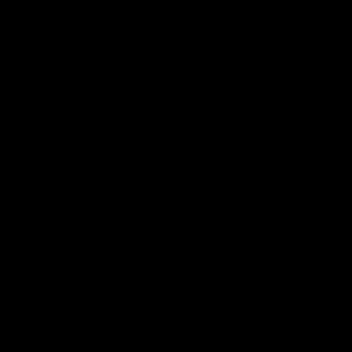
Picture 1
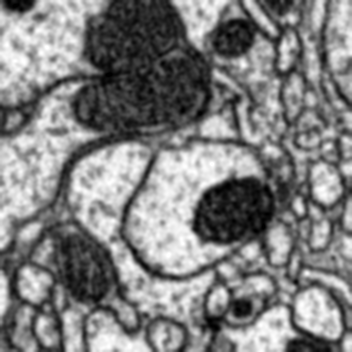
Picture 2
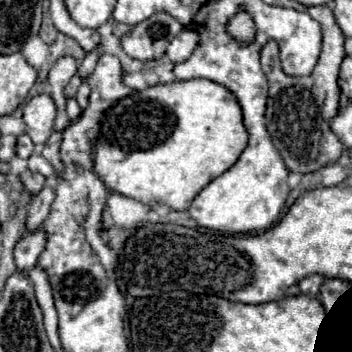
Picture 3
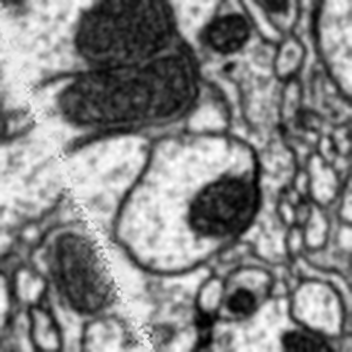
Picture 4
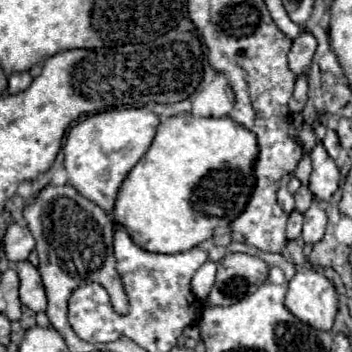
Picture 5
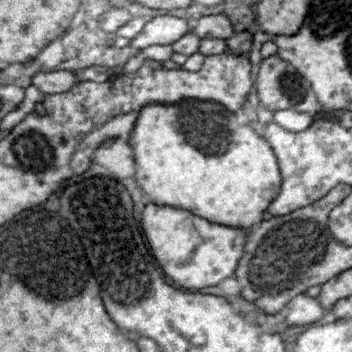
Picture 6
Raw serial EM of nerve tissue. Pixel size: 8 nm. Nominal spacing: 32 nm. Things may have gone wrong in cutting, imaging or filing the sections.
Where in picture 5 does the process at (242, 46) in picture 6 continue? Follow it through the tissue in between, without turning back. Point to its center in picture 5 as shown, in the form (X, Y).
(293, 254)

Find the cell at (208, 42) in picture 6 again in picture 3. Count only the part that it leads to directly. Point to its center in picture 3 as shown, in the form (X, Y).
(87, 63)

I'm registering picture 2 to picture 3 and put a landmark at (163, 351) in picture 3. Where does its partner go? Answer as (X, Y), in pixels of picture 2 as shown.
(129, 6)

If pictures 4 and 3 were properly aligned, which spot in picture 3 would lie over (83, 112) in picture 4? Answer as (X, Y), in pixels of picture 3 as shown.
(242, 262)

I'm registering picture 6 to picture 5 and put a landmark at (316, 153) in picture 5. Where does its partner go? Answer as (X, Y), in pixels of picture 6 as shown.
(141, 42)

